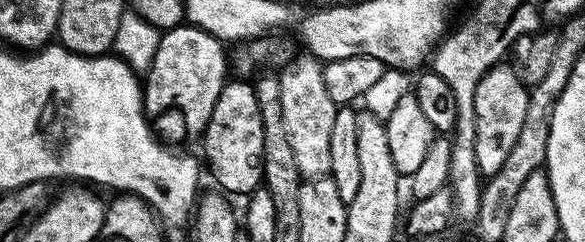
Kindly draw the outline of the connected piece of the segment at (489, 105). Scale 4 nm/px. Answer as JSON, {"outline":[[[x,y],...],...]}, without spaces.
{"outline":[[[506,65],[492,67],[483,79],[479,81],[479,89],[475,89],[475,157],[481,170],[482,176],[488,177],[499,173],[503,161],[507,161],[511,148],[519,138],[523,129],[523,120],[527,118],[527,101],[529,100],[530,88],[521,81],[521,76],[516,70],[513,71]]]}

